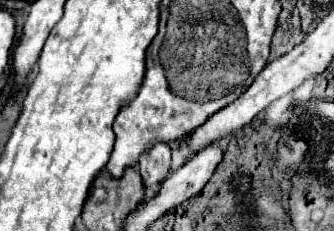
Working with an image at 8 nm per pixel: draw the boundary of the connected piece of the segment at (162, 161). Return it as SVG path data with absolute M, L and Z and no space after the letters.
M156 143L156 147L140 161L140 175L144 179L144 185L158 191L160 183L168 177L168 171L170 171L170 147L164 143Z

